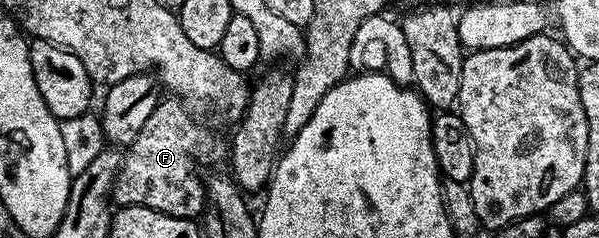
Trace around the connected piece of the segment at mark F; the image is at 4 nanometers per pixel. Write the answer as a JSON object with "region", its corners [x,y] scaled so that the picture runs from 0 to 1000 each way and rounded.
{"region":[[[292,403],[269,408],[244,521],[237,521],[237,555],[212,601],[184,819],[195,870],[242,866],[277,908],[322,924],[342,895],[344,765],[327,718],[327,664],[357,643],[361,597],[314,483],[307,445],[312,441]]]}

